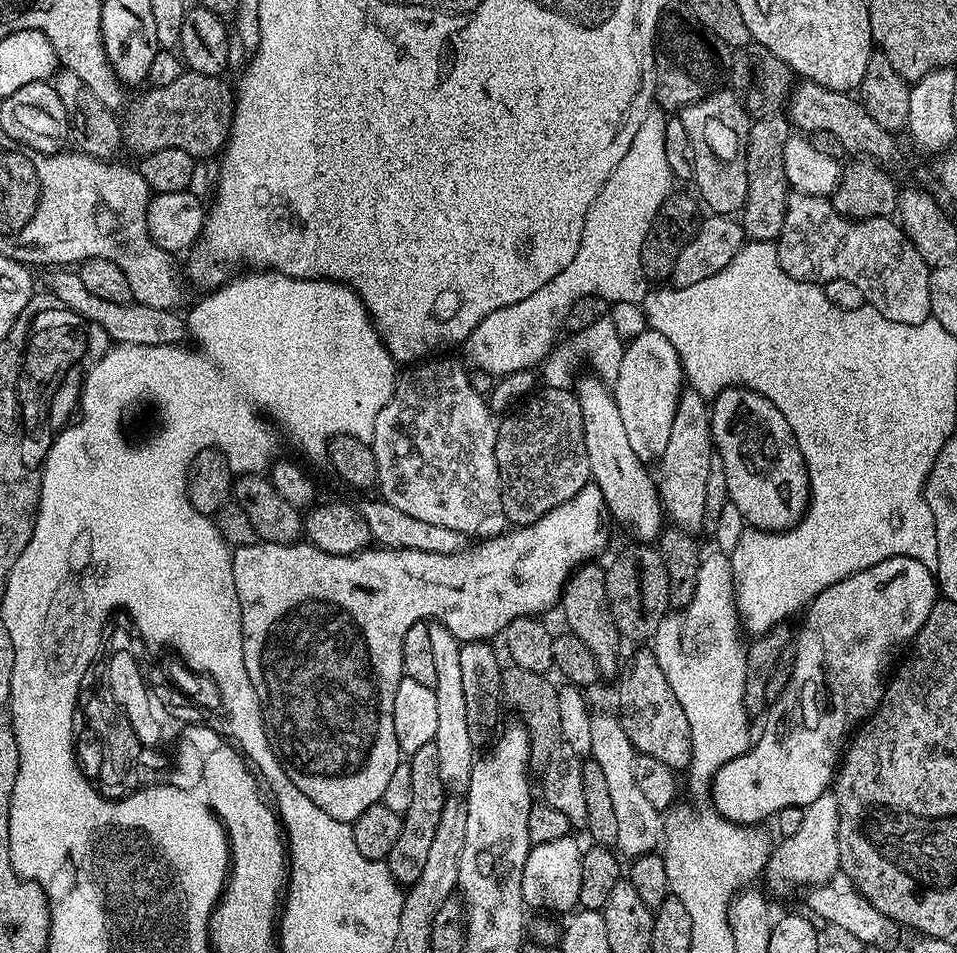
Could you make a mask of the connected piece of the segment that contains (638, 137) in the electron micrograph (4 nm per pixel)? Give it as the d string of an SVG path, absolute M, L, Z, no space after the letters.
M650 110L646 118L642 118L642 126L638 126L630 150L622 154L622 162L614 166L606 186L598 190L598 198L594 198L586 214L582 242L570 266L554 274L554 278L550 278L542 290L534 290L530 298L522 298L522 302L514 302L514 306L502 306L502 310L494 310L494 314L486 314L486 318L478 322L470 340L472 368L481 368L486 374L499 378L535 369L535 364L536 367L543 365L557 343L556 335L564 328L570 306L574 306L578 298L601 296L609 302L643 302L650 282L642 270L642 242L646 242L646 234L662 202L674 191L674 177L666 159L668 122L669 117L660 110Z

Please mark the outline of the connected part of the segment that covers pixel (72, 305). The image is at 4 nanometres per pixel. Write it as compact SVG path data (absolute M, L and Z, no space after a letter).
M56 270L52 276L51 295L57 296L65 308L74 310L82 318L94 322L108 335L109 341L130 346L166 346L167 344L183 345L184 320L179 311L170 308L142 306L138 303L119 304L98 298L98 294L90 294L86 286L82 286L82 278L76 270Z

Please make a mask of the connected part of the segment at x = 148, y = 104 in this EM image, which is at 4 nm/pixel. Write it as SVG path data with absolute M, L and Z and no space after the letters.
M186 70L170 86L149 87L123 113L123 147L137 152L140 158L167 148L186 150L186 154L197 158L212 156L215 152L217 155L232 130L234 92L231 87L228 89L226 81L219 76Z

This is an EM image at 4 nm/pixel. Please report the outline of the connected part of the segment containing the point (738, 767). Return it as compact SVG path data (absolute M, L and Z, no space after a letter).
M900 555L898 558L886 558L886 562L878 562L878 566L870 566L866 570L858 570L858 574L850 574L846 578L842 578L842 582L831 584L826 590L817 592L815 600L811 601L806 609L806 615L808 615L808 617L804 620L804 629L798 632L794 640L794 655L796 661L792 667L790 682L786 686L786 690L783 694L781 694L777 700L771 701L770 707L763 717L763 720L765 719L764 733L762 733L757 740L755 737L754 743L749 747L748 751L743 752L738 758L726 762L726 766L722 766L718 770L716 777L712 779L710 803L712 807L715 808L716 812L722 814L727 820L735 824L751 824L756 826L764 822L760 820L766 819L767 816L768 819L775 817L776 813L781 812L786 806L803 808L805 804L814 802L814 798L818 798L822 793L829 791L830 785L833 783L834 777L838 771L842 753L845 751L854 729L875 712L876 707L880 704L881 698L884 696L886 687L886 675L884 676L884 671L887 670L888 663L892 660L892 651L894 651L903 640L905 640L905 642L911 642L916 639L916 636L922 630L922 626L926 622L926 618L930 618L930 610L936 605L937 599L938 585L933 569L925 566L923 560L906 558L903 555Z

